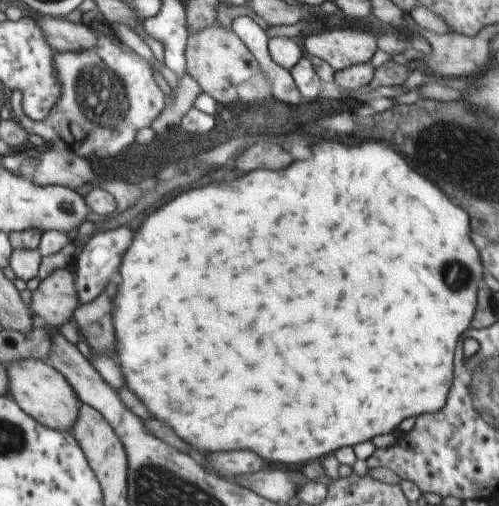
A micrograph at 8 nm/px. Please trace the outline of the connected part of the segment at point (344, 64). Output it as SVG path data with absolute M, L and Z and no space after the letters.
M334 29L310 35L304 41L305 53L326 61L334 71L368 63L378 49L376 37L364 29Z

